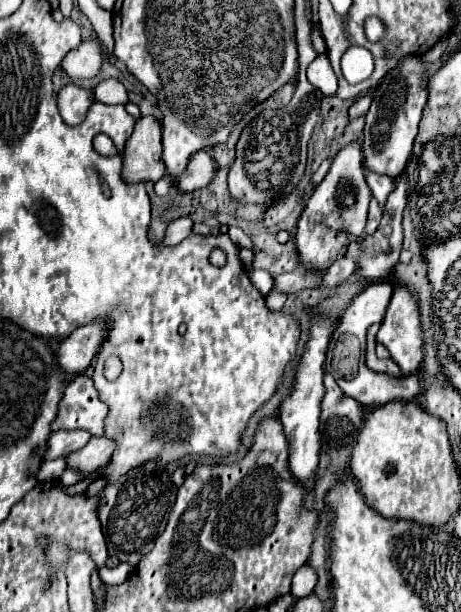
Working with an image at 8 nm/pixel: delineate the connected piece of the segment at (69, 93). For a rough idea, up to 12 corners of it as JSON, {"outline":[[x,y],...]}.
{"outline":[[73,83],[57,93],[67,125],[85,119],[93,93]]}

